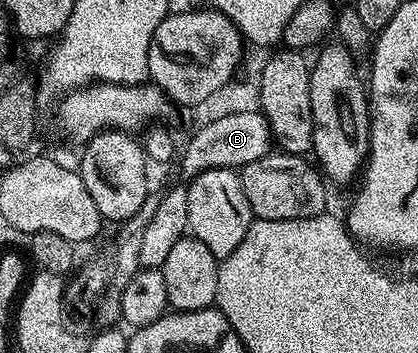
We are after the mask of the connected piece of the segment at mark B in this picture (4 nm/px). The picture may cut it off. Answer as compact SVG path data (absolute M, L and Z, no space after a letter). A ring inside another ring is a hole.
M260 111L229 115L197 128L193 133L182 155L182 173L188 181L204 170L244 168L254 160L264 158L274 145L272 129Z

